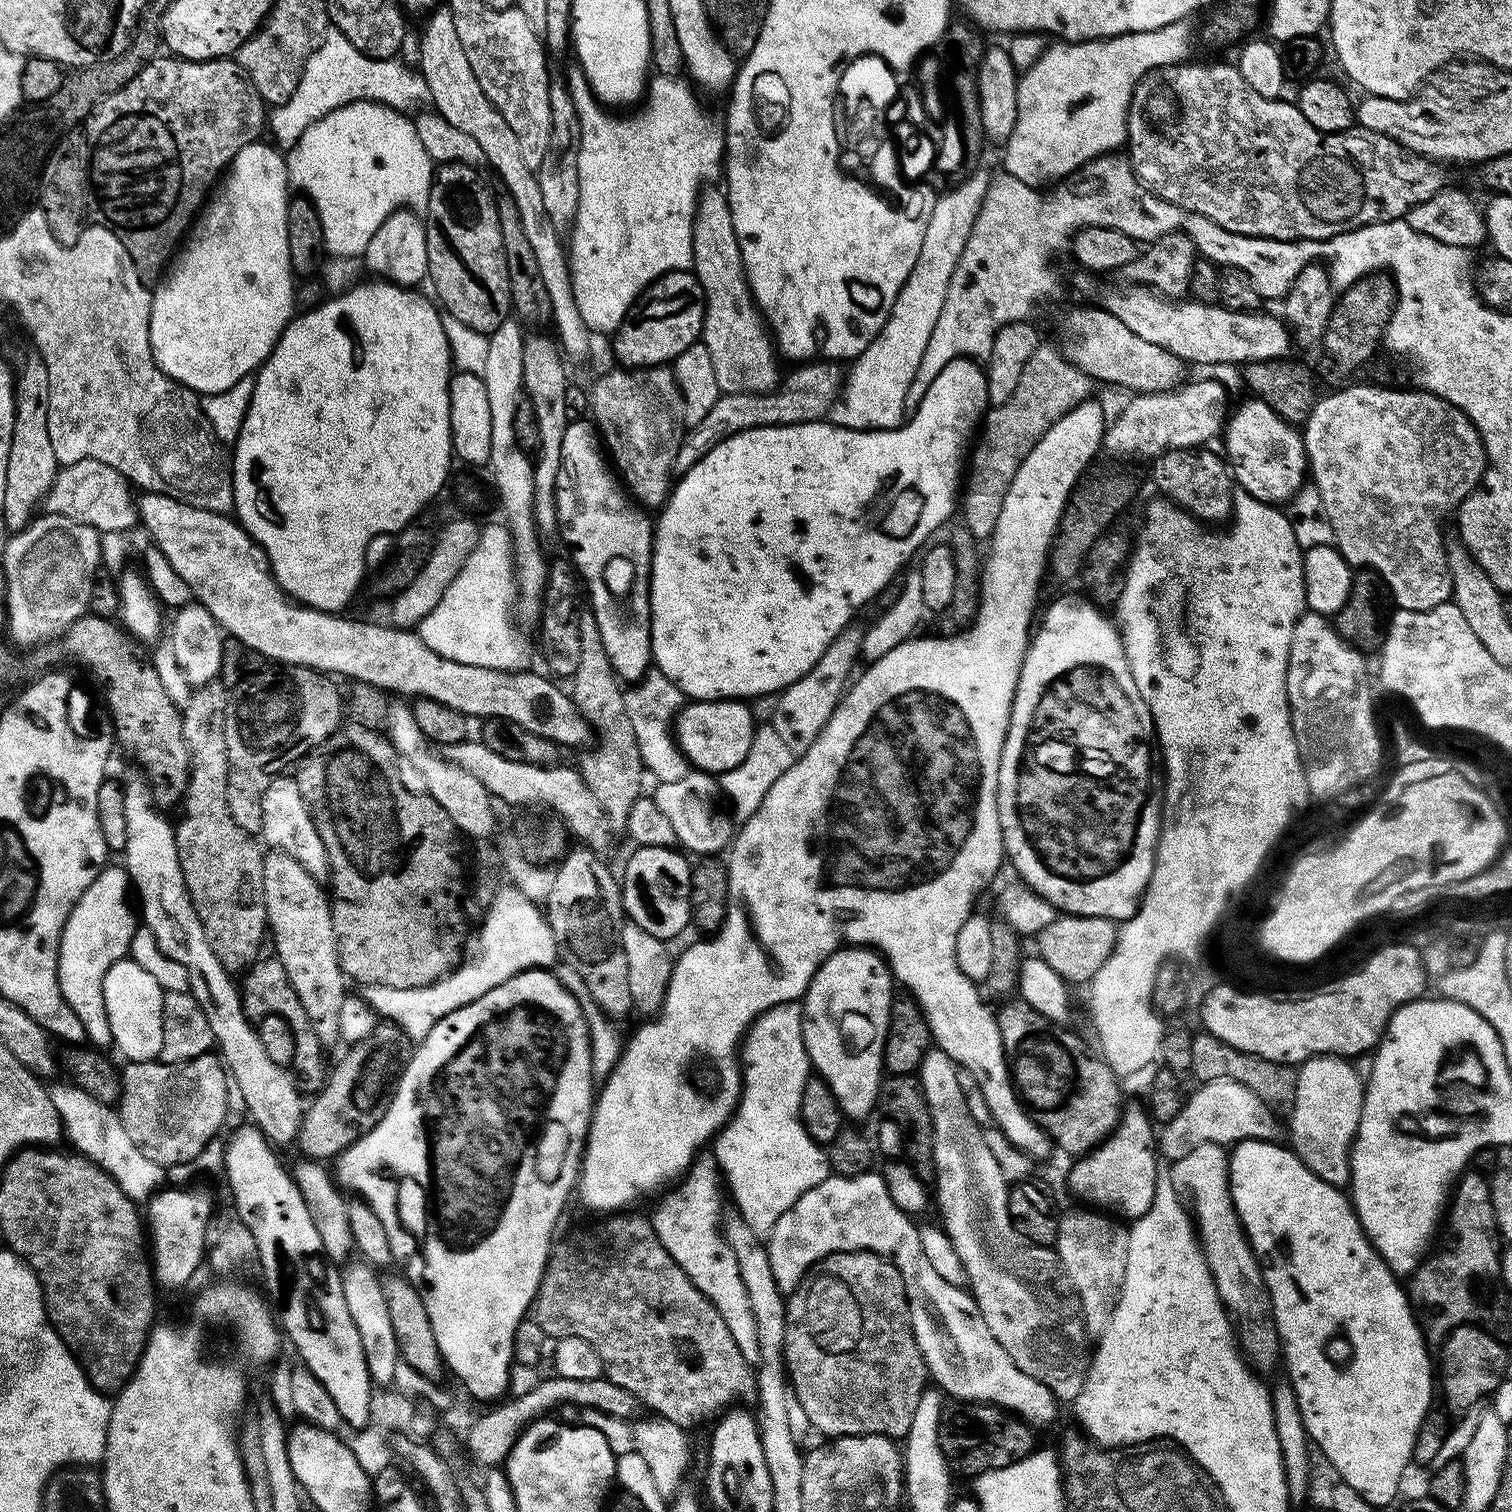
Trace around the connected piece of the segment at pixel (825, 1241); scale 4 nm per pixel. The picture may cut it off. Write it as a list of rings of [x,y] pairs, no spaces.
[[[875,1171],[867,1172],[861,1176],[829,1175],[818,1186],[806,1190],[778,1222],[769,1230],[766,1237],[766,1247],[769,1256],[769,1268],[774,1276],[774,1282],[780,1293],[791,1294],[796,1291],[804,1273],[816,1263],[835,1252],[873,1252],[876,1256],[883,1256],[892,1261],[892,1265],[902,1274],[904,1289],[908,1295],[908,1309],[912,1315],[912,1329],[920,1347],[924,1364],[928,1368],[928,1375],[933,1381],[937,1380],[949,1397],[960,1402],[979,1402],[980,1404],[995,1404],[1015,1412],[1022,1420],[1027,1420],[1033,1426],[1048,1424],[1056,1416],[1058,1401],[1049,1388],[1042,1386],[1030,1374],[1018,1370],[1018,1366],[1002,1350],[998,1338],[990,1334],[990,1326],[982,1318],[971,1291],[963,1287],[946,1282],[936,1271],[934,1266],[926,1259],[920,1241],[920,1228],[912,1225],[909,1213],[902,1211],[890,1198],[884,1185],[883,1175]]]

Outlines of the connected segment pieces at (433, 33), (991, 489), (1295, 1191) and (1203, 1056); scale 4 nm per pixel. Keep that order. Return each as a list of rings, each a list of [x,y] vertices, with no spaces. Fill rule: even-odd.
[[[436,10],[428,18],[420,32],[418,71],[428,87],[431,107],[439,112],[442,118],[446,118],[450,126],[470,134],[470,138],[474,138],[474,142],[482,146],[487,167],[492,167],[500,175],[500,180],[504,183],[503,191],[510,198],[514,198],[514,206],[518,206],[518,218],[522,218],[526,238],[529,239],[538,261],[543,285],[550,294],[550,304],[553,307],[551,323],[556,326],[555,339],[565,353],[568,351],[572,356],[584,356],[594,336],[589,332],[586,322],[582,322],[582,314],[578,314],[566,244],[565,241],[564,244],[560,241],[563,240],[562,233],[556,229],[554,222],[546,218],[546,206],[542,203],[542,190],[538,190],[536,172],[526,166],[526,161],[522,159],[522,149],[518,147],[518,138],[514,138],[514,130],[510,130],[506,118],[498,114],[490,98],[486,98],[486,90],[482,90],[478,78],[474,78],[474,70],[470,70],[466,50],[462,50],[462,42],[458,42],[458,30],[454,26],[452,13]]]
[[[1044,342],[1034,354],[1030,354],[1030,362],[1026,362],[1014,394],[1010,394],[1006,402],[989,407],[982,420],[980,445],[971,449],[972,469],[969,472],[967,469],[966,483],[962,488],[962,523],[977,541],[987,541],[994,526],[998,526],[998,514],[1002,514],[1006,490],[1010,490],[1010,482],[1014,482],[1014,474],[1018,474],[1018,466],[1022,466],[1026,454],[1034,450],[1050,425],[1093,395],[1092,387],[1092,377],[1069,362],[1057,345],[1055,348]]]
[[[1241,1140],[1239,1144],[1235,1145],[1231,1149],[1228,1158],[1228,1186],[1232,1189],[1232,1201],[1236,1207],[1236,1213],[1238,1218],[1242,1222],[1244,1227],[1244,1233],[1248,1235],[1248,1240],[1252,1243],[1252,1249],[1256,1255],[1256,1260],[1260,1264],[1262,1270],[1262,1278],[1266,1282],[1266,1290],[1270,1294],[1270,1302],[1272,1303],[1272,1317],[1276,1323],[1276,1329],[1280,1335],[1280,1347],[1282,1349],[1282,1368],[1288,1371],[1286,1376],[1287,1383],[1291,1384],[1294,1394],[1298,1398],[1298,1406],[1302,1410],[1302,1422],[1306,1426],[1308,1431],[1308,1439],[1313,1445],[1316,1444],[1320,1447],[1320,1452],[1325,1456],[1326,1459],[1332,1463],[1334,1471],[1340,1475],[1340,1478],[1352,1478],[1348,1476],[1376,1476],[1376,1496],[1374,1500],[1377,1505],[1388,1504],[1396,1496],[1396,1491],[1400,1488],[1400,1479],[1404,1476],[1404,1471],[1407,1470],[1408,1464],[1413,1463],[1412,1451],[1414,1450],[1414,1438],[1418,1434],[1418,1426],[1422,1426],[1424,1416],[1428,1413],[1429,1408],[1433,1407],[1434,1400],[1432,1400],[1432,1388],[1434,1392],[1434,1364],[1428,1361],[1428,1355],[1430,1355],[1430,1349],[1424,1342],[1424,1334],[1420,1331],[1420,1325],[1417,1324],[1415,1315],[1412,1311],[1412,1305],[1408,1302],[1408,1293],[1402,1287],[1401,1281],[1398,1279],[1396,1273],[1391,1272],[1388,1269],[1388,1264],[1383,1258],[1376,1252],[1376,1248],[1370,1241],[1368,1241],[1368,1235],[1364,1232],[1364,1227],[1360,1225],[1360,1220],[1356,1216],[1355,1207],[1347,1195],[1341,1189],[1330,1186],[1326,1182],[1322,1182],[1322,1178],[1318,1178],[1318,1174],[1314,1174],[1309,1168],[1304,1165],[1297,1157],[1295,1151],[1291,1147],[1285,1146],[1283,1143],[1273,1142],[1270,1140]]]
[[[1206,1031],[1193,1035],[1192,1044],[1192,1075],[1197,1081],[1233,1080],[1242,1082],[1242,1086],[1246,1086],[1246,1090],[1254,1090],[1254,1094],[1258,1094],[1258,1098],[1262,1098],[1262,1102],[1266,1102],[1268,1108],[1273,1110],[1291,1109],[1296,1097],[1297,1069],[1293,1065],[1270,1062],[1258,1054],[1243,1052],[1214,1038]]]

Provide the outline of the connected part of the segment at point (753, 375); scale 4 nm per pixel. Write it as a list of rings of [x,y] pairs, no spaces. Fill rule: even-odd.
[[[712,188],[709,192],[707,189],[700,193],[696,216],[692,219],[691,271],[698,278],[704,291],[702,342],[706,346],[706,350],[710,350],[710,358],[714,362],[714,378],[718,382],[721,393],[742,394],[743,392],[773,391],[782,380],[778,349],[768,321],[764,319],[764,313],[760,311],[748,285],[748,274],[744,270],[744,259],[742,250],[738,246],[738,234],[734,230],[728,197],[721,189],[720,192],[718,189]]]

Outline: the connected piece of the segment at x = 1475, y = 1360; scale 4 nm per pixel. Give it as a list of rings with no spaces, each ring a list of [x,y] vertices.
[[[1475,1324],[1455,1328],[1444,1340],[1444,1345],[1438,1350],[1438,1388],[1444,1391],[1443,1403],[1449,1413],[1463,1414],[1477,1407],[1483,1396],[1484,1399],[1491,1397],[1506,1379],[1507,1372],[1504,1371],[1508,1368],[1508,1352],[1496,1340],[1499,1339],[1493,1333],[1485,1332]]]

